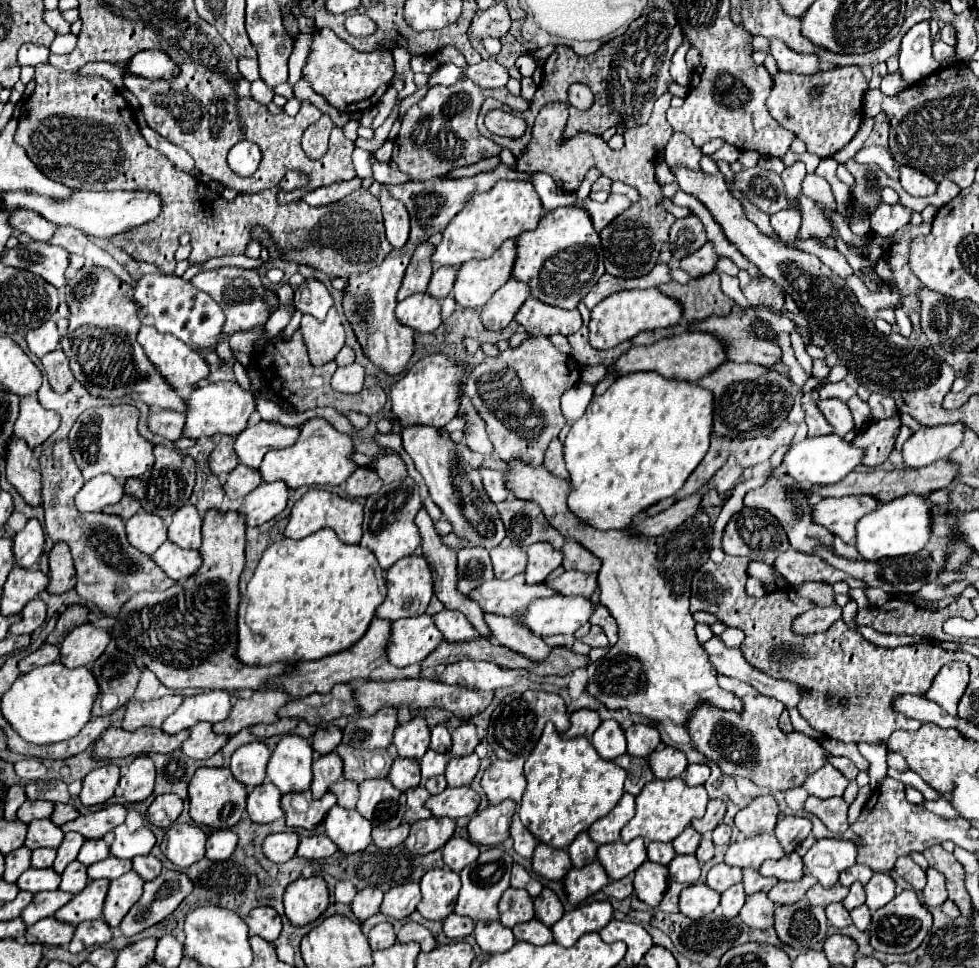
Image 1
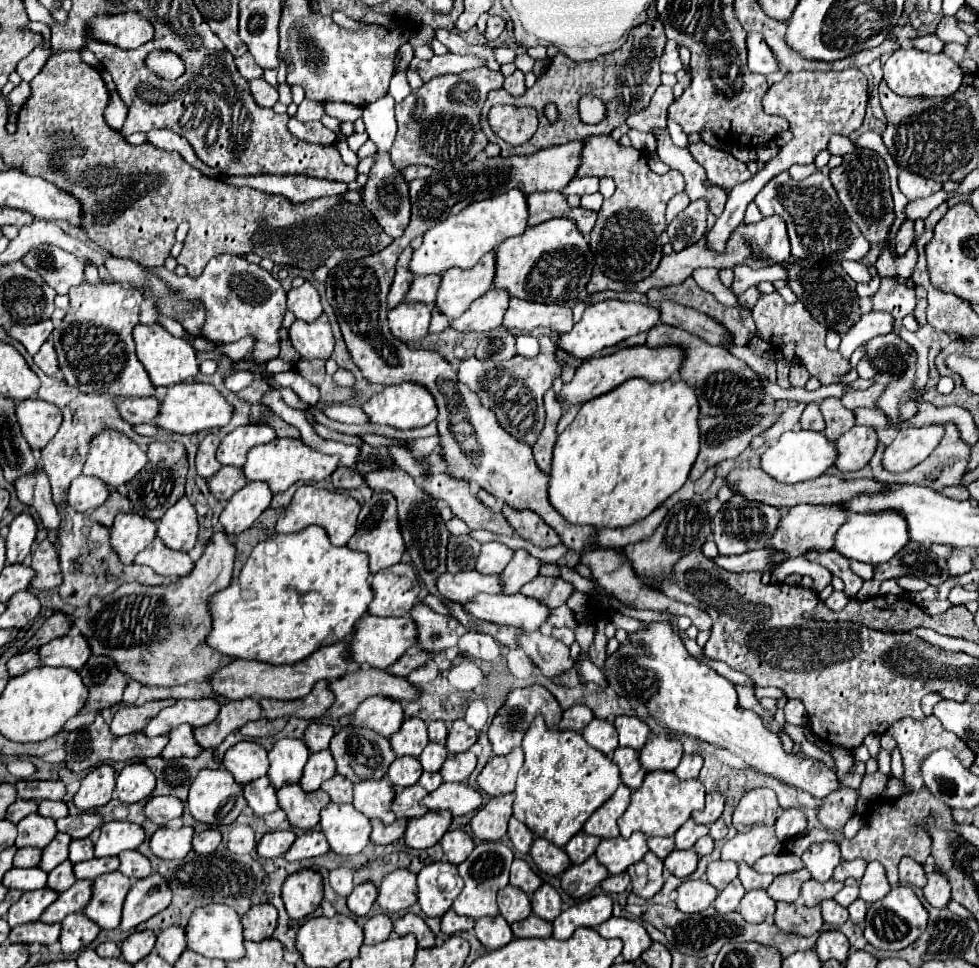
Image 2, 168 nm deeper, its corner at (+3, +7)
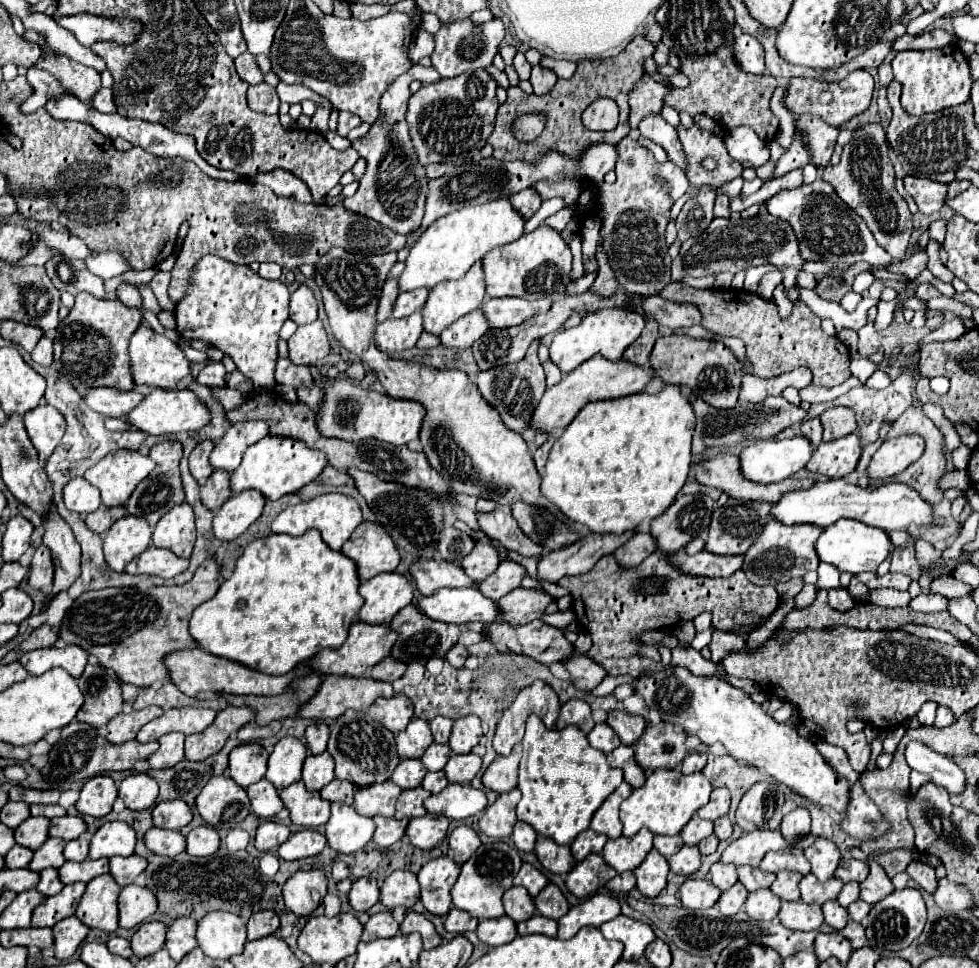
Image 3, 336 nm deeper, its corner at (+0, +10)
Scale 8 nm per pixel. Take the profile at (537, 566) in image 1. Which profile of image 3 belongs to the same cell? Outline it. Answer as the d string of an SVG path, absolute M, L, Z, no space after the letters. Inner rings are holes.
M501 561L497 571L481 583L481 593L499 601L503 595L517 589L527 575L527 569L515 561Z

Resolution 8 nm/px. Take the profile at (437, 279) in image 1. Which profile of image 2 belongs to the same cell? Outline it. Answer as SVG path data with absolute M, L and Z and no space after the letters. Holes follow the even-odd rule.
M430 274L430 276L418 276L412 280L410 290L404 298L404 302L420 302L420 304L434 304L434 296L438 292L440 276Z

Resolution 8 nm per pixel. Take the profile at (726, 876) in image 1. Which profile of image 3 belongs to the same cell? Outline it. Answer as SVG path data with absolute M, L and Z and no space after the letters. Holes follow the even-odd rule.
M715 863L709 871L709 879L715 887L719 887L721 891L727 891L729 887L735 885L737 881L737 869L733 865L725 865L725 863Z

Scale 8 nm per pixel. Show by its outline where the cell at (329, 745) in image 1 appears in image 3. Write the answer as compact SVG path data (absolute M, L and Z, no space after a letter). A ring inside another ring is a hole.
M319 721L319 723L313 723L307 727L305 731L305 739L307 739L307 747L313 755L319 755L327 749L327 741L329 741L329 727Z

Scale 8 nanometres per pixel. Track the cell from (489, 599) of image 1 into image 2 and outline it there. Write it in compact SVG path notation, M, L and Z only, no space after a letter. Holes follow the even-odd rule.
M464 570L454 576L450 572L444 572L436 580L436 588L446 600L460 602L460 604L472 600L476 594L482 594L482 592L486 592L486 594L502 592L500 576L484 576L476 570Z

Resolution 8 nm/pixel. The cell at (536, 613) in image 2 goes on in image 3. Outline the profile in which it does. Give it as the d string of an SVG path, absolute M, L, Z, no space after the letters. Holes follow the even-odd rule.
M439 589L431 597L423 597L419 609L435 621L455 625L469 621L491 623L501 615L499 605L479 589Z

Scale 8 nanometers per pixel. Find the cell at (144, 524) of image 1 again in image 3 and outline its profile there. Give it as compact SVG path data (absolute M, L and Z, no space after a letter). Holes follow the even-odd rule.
M121 517L103 535L103 551L111 569L123 571L133 557L143 553L151 543L151 527L141 517Z

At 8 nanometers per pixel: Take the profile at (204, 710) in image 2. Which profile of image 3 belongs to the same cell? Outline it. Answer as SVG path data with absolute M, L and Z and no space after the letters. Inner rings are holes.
M183 707L183 709L167 709L161 717L149 721L141 731L137 733L137 741L147 743L153 739L159 739L165 733L181 731L185 735L201 733L209 723L215 719L213 709L195 709L195 707Z

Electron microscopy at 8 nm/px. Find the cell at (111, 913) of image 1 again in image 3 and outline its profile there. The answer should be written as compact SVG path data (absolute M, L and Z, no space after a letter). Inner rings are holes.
M111 873L95 877L87 885L87 891L79 901L75 915L91 929L113 933L119 927L119 909L117 909L119 893L121 887L117 885Z

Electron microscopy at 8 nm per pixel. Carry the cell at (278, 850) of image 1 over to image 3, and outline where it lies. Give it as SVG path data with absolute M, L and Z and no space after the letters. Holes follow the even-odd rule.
M273 821L261 823L257 829L257 835L255 835L255 847L257 847L257 851L263 851L263 853L277 853L279 845L285 843L285 839L289 839L289 835L291 835L289 827L281 825L281 823L273 823Z

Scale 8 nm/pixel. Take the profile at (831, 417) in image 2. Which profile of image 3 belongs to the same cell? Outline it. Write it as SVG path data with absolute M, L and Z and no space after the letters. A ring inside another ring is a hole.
M831 407L821 415L823 423L823 441L833 441L857 431L857 419L853 417L851 409L845 407Z

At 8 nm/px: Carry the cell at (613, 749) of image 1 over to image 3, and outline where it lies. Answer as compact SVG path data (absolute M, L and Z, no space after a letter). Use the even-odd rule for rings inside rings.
M597 723L597 725L589 731L587 739L589 739L591 747L595 747L595 749L599 749L599 751L603 751L603 753L611 753L615 747L621 745L619 737L615 735L615 731L613 731L607 723Z

